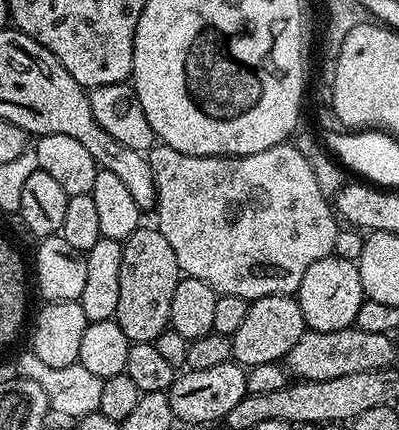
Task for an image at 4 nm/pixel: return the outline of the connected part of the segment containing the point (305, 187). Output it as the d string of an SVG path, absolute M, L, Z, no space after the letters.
M157 143L149 150L147 156L151 163L151 175L155 175L155 187L157 188L155 228L161 232L163 239L167 239L167 243L171 243L171 251L175 251L175 259L179 259L182 274L195 279L203 279L203 283L210 285L217 294L239 295L250 303L267 295L296 294L299 283L303 283L303 275L307 267L311 267L311 263L319 263L319 259L332 254L335 247L335 235L339 228L334 206L330 198L325 197L319 189L311 163L300 154L293 143L276 145L267 151L259 151L255 155L243 155L242 157L196 157L187 155L183 151L175 151L175 147L170 145Z

